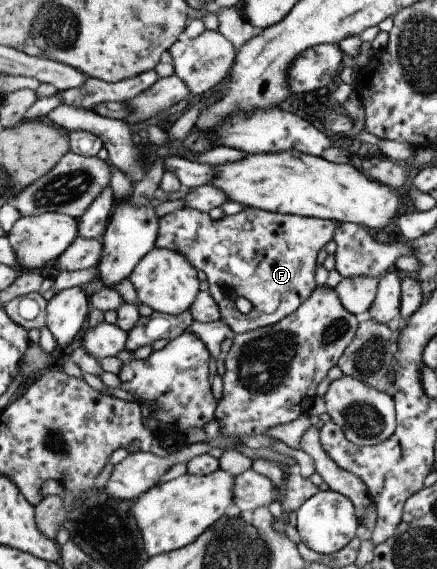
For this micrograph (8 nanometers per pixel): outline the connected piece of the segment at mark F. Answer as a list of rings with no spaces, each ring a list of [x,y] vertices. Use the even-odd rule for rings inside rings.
[[[243,207],[243,210],[237,214],[223,215],[215,220],[209,218],[207,213],[181,208],[158,218],[154,246],[182,254],[191,266],[205,274],[208,293],[215,301],[220,314],[219,320],[238,335],[279,322],[312,293],[317,286],[313,279],[316,268],[315,255],[332,239],[335,229],[340,224],[343,223],[299,215],[270,213],[253,207]],[[237,298],[245,298],[250,302],[251,309],[247,314],[237,311],[235,307]]]

